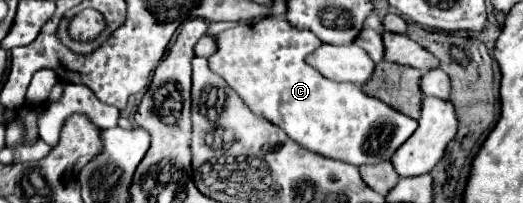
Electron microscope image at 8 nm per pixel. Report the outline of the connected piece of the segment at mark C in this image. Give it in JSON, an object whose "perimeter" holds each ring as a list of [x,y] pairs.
{"perimeter":[[[267,17],[255,25],[239,25],[217,35],[217,53],[209,57],[209,67],[221,75],[237,95],[257,113],[267,117],[271,123],[285,129],[285,133],[297,141],[301,147],[307,147],[313,153],[323,157],[347,161],[351,165],[375,165],[379,161],[391,161],[393,153],[403,145],[417,129],[417,121],[383,105],[383,101],[363,93],[361,85],[355,83],[337,83],[325,79],[317,69],[305,63],[305,57],[313,53],[321,41],[307,29],[293,29],[283,17]]]}

